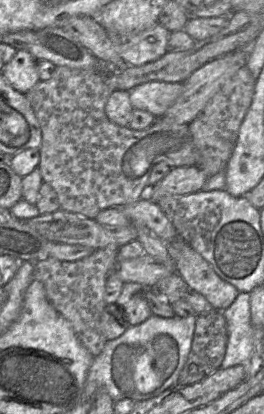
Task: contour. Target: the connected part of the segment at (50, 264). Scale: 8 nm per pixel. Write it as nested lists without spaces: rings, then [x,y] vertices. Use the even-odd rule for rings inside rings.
[[[107,246],[73,262],[48,257],[34,263],[34,280],[43,284],[48,301],[70,323],[79,342],[94,357],[102,352],[107,342],[98,332],[98,324],[106,306],[104,300],[106,279],[117,261],[118,250],[118,246]]]

